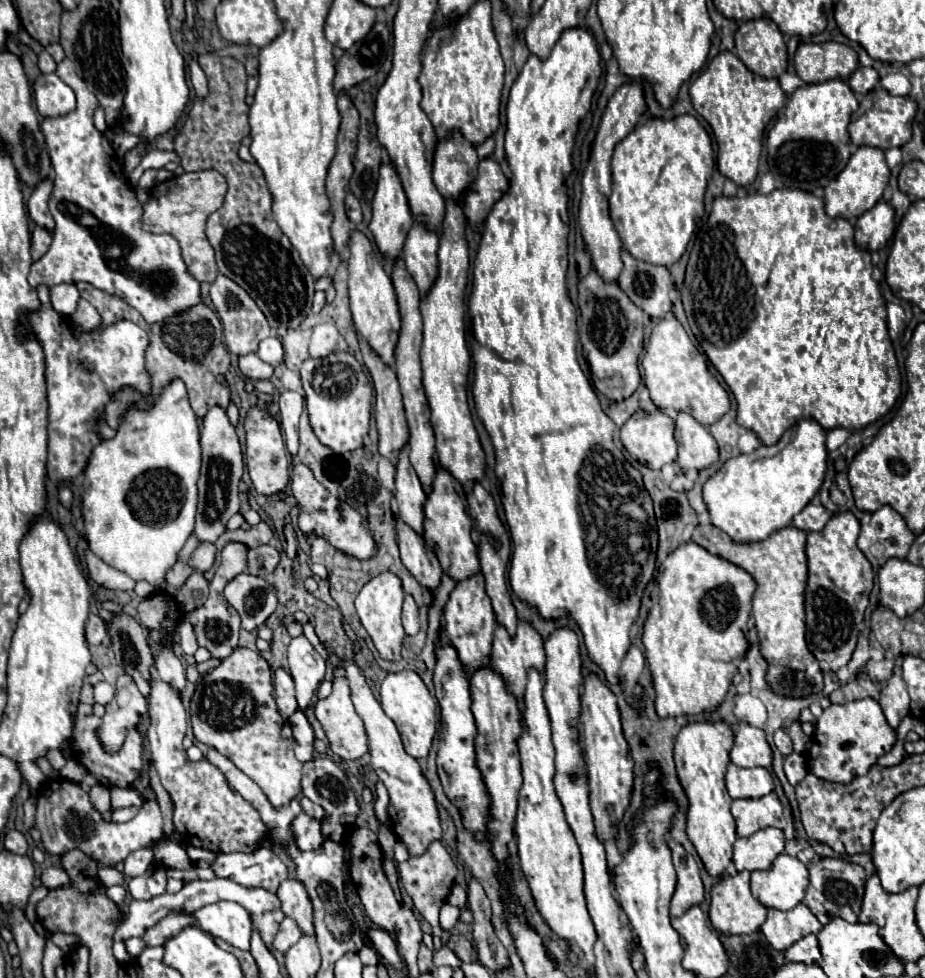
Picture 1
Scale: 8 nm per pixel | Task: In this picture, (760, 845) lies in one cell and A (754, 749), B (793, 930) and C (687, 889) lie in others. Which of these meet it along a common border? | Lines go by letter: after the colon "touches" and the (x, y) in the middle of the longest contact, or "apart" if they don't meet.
A: apart
B: apart
C: apart

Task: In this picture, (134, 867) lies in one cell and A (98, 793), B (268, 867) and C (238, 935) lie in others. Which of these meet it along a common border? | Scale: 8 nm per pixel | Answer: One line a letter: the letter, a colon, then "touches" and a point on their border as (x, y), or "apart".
A: apart
B: apart
C: apart

